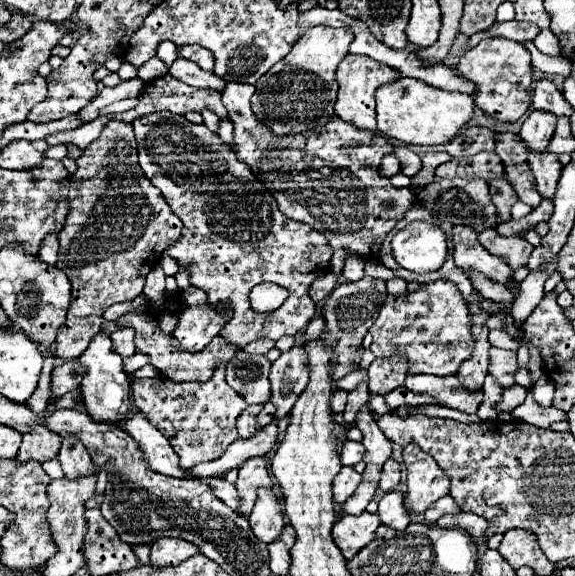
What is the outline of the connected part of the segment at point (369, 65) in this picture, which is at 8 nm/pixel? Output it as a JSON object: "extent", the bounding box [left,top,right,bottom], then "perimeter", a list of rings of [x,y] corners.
{"extent":[335,55,401,133],"perimeter":[[[347,55],[337,69],[337,81],[339,81],[339,93],[337,93],[337,103],[335,103],[335,113],[343,119],[349,121],[353,125],[357,125],[359,129],[367,129],[377,133],[375,129],[375,91],[389,81],[397,81],[401,77],[401,73],[397,73],[397,69],[377,63],[371,57],[365,55]]]}

